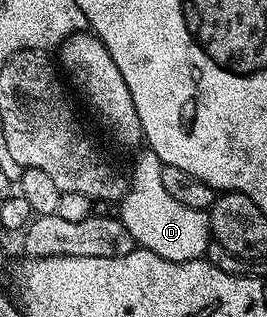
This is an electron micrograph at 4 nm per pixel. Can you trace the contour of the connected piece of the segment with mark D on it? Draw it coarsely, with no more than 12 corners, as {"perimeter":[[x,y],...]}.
{"perimeter":[[139,150],[126,194],[133,242],[167,261],[199,261],[208,213],[178,203],[162,162]]}

